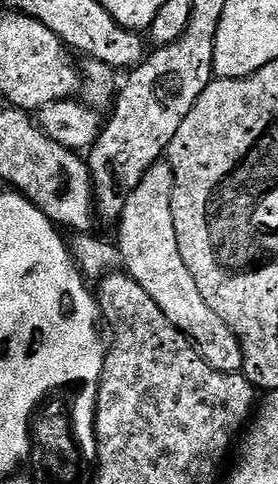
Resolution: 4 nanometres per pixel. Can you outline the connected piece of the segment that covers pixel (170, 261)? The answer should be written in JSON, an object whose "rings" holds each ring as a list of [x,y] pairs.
{"rings":[[[157,162],[149,168],[142,184],[135,189],[134,193],[128,198],[122,210],[122,215],[117,221],[118,238],[116,238],[117,248],[122,255],[121,267],[135,280],[160,306],[160,310],[168,318],[168,322],[179,332],[185,334],[186,339],[198,349],[202,355],[202,361],[208,366],[212,366],[215,372],[237,372],[242,371],[242,348],[238,345],[237,338],[232,334],[232,330],[226,328],[226,324],[204,302],[204,294],[196,290],[196,282],[192,274],[188,274],[188,266],[184,266],[184,258],[180,258],[180,246],[176,242],[176,226],[172,222],[172,210],[170,209],[170,191],[174,188],[174,176],[170,173],[170,165],[166,162]]]}

